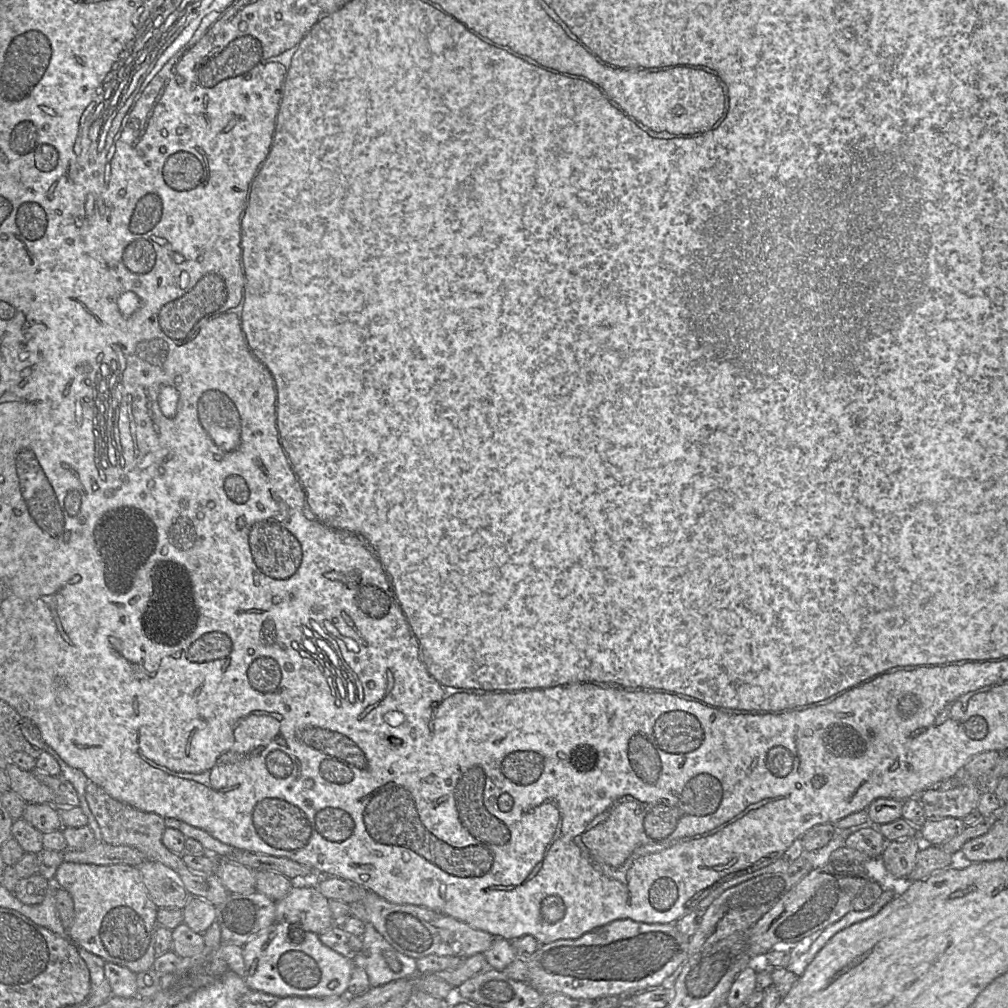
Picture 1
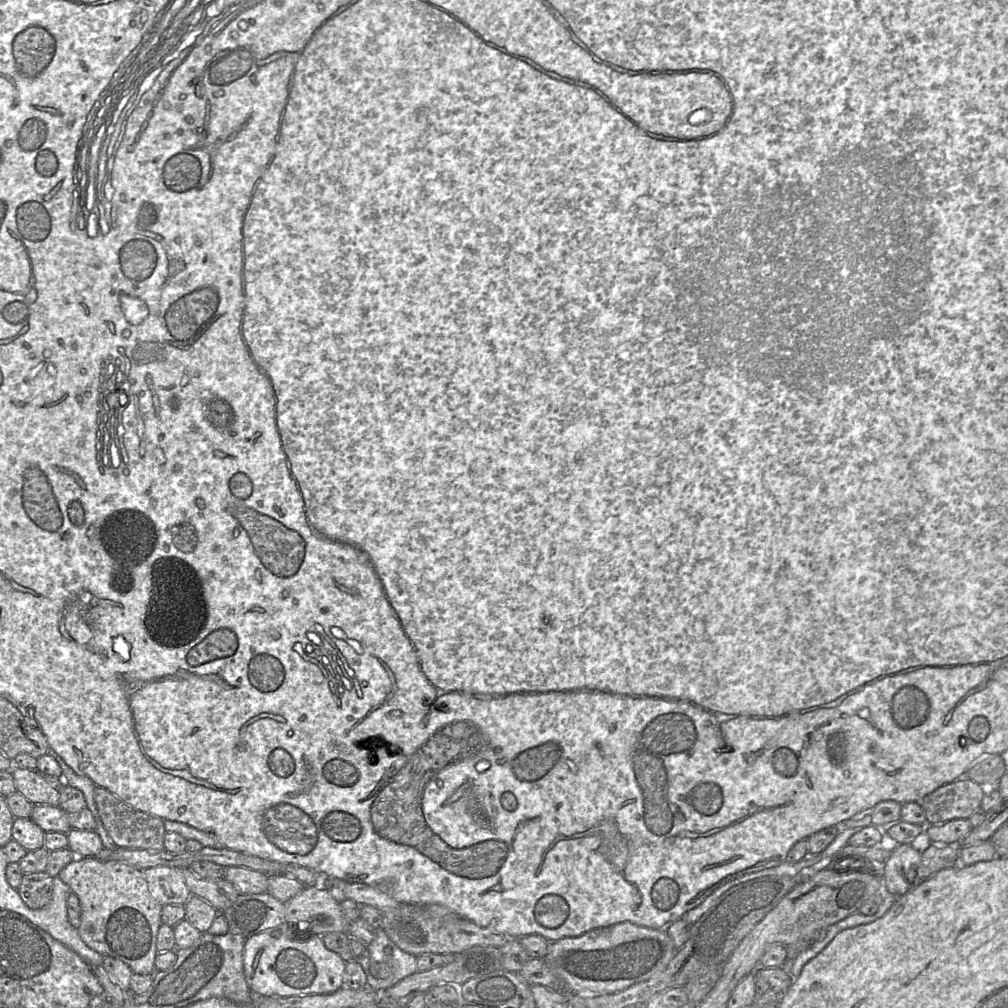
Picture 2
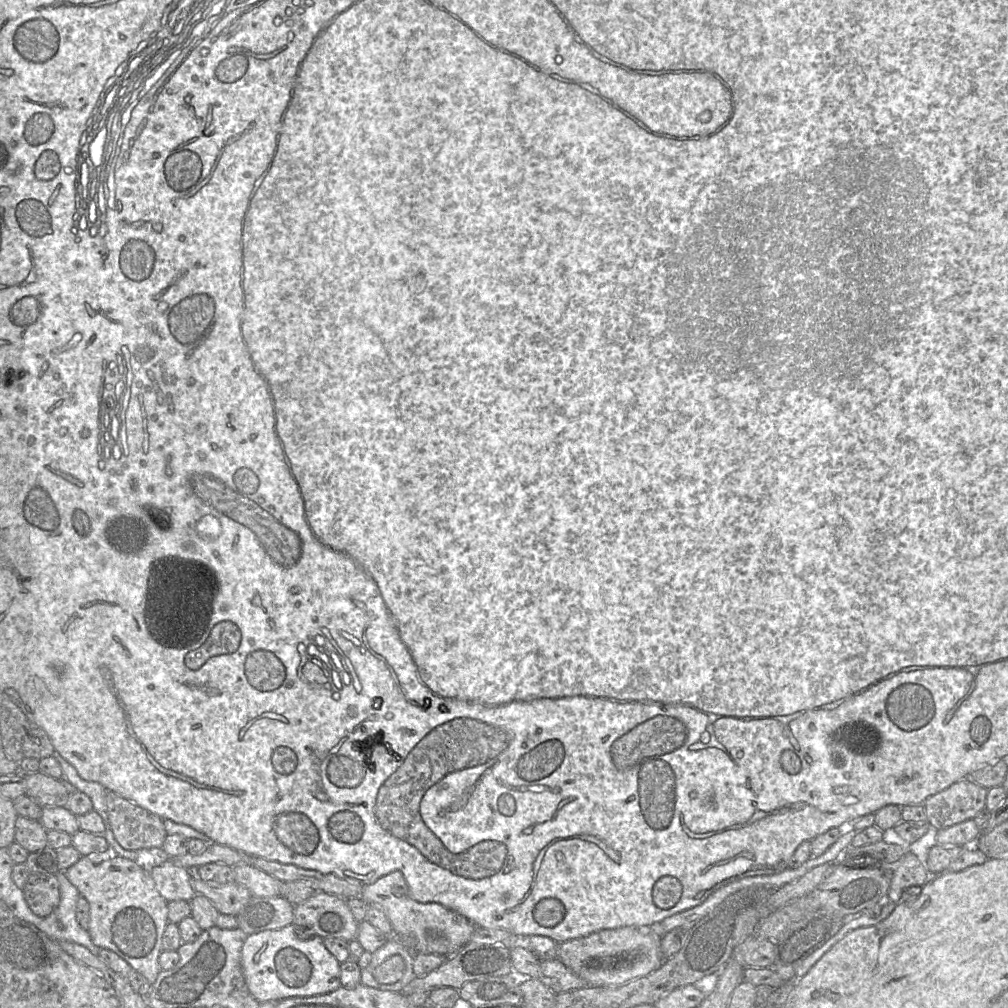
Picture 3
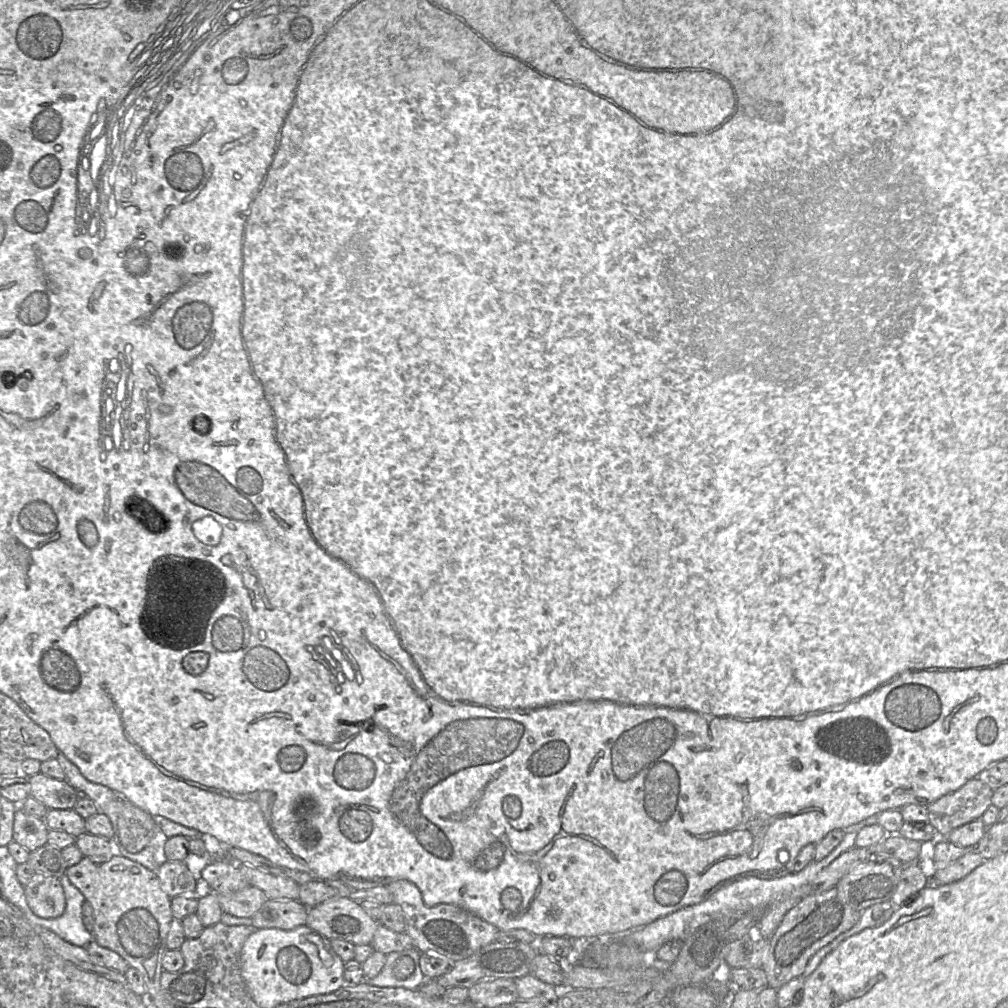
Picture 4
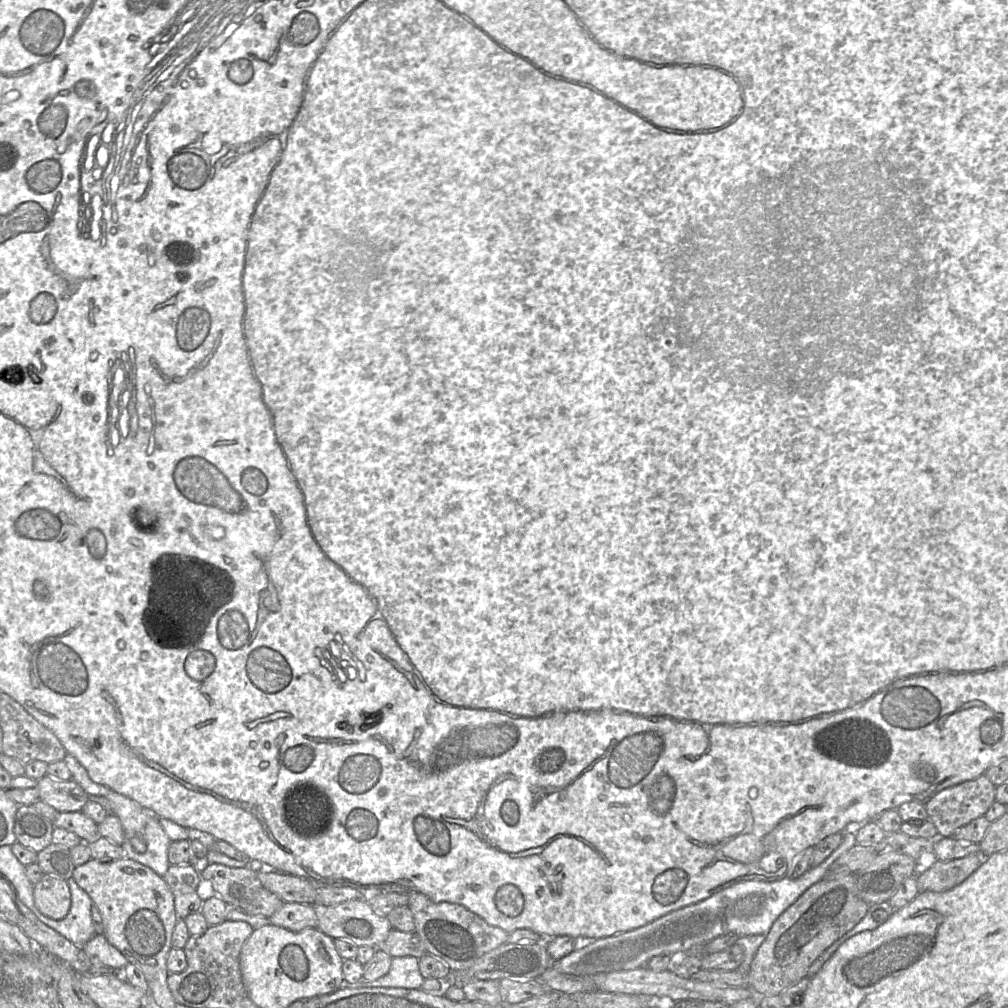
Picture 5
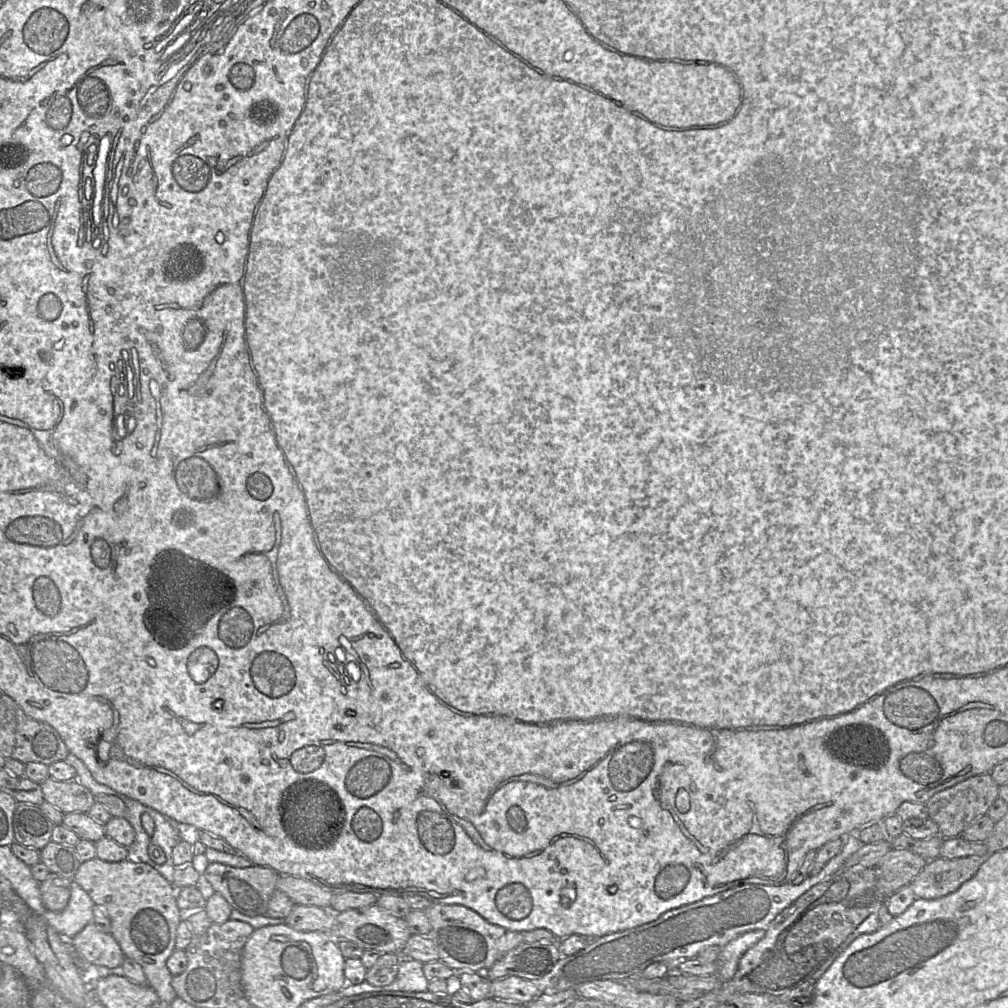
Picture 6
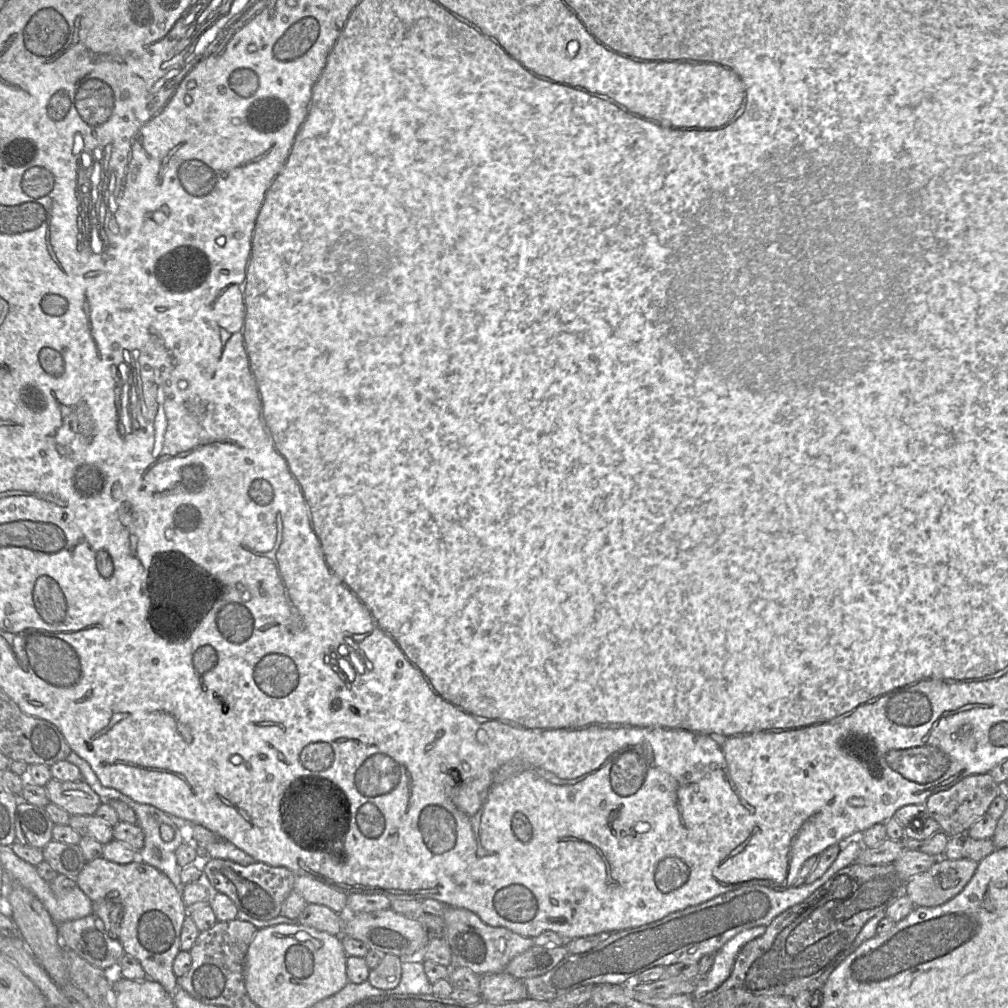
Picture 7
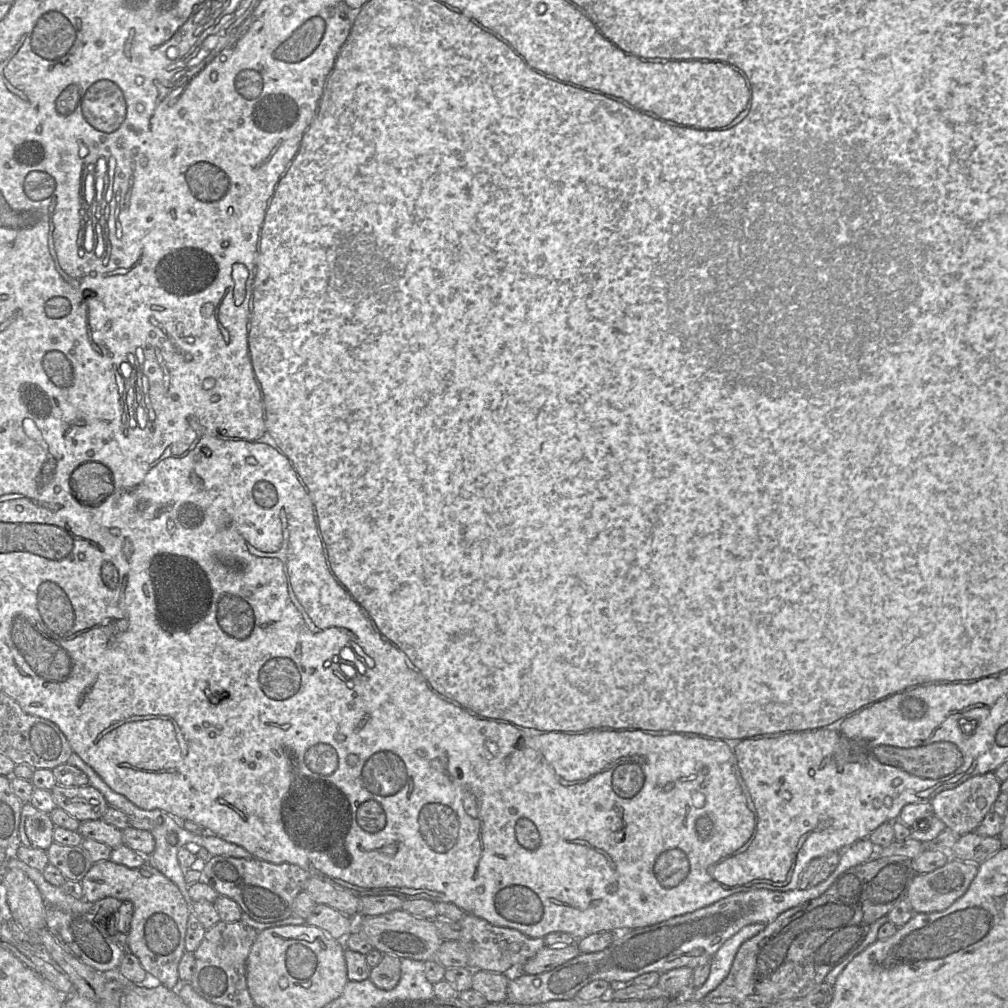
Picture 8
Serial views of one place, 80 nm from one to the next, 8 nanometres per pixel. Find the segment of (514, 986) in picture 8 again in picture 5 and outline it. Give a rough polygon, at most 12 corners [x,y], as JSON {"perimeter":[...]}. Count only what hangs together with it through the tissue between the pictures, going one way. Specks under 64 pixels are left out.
{"perimeter":[[843,841],[796,879],[747,880],[552,962],[582,978],[678,957],[735,934],[750,964],[775,920]]}

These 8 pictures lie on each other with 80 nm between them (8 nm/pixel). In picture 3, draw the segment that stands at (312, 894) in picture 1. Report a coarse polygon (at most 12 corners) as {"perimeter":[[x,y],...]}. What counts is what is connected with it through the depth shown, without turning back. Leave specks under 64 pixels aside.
{"perimeter":[[317,891],[293,923],[321,938],[356,939],[347,899]]}

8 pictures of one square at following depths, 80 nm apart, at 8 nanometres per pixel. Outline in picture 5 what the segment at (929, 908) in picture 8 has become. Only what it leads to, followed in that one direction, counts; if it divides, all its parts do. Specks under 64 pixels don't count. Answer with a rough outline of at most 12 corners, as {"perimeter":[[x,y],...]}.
{"perimeter":[[980,854],[936,861],[916,875],[920,892],[944,892],[982,864]]}

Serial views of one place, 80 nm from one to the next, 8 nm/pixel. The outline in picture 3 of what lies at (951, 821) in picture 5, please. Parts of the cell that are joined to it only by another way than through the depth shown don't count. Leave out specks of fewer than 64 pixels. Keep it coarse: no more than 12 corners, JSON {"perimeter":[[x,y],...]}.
{"perimeter":[[961,779],[924,801],[939,830],[973,819],[987,792]]}

